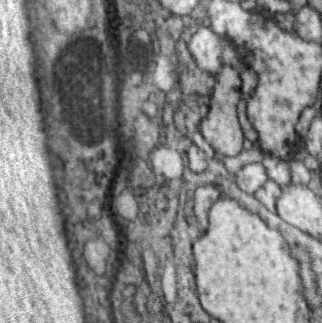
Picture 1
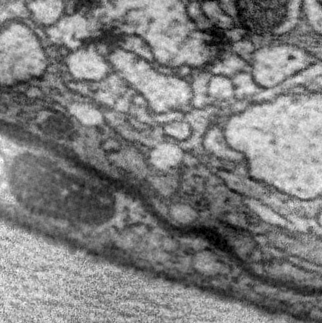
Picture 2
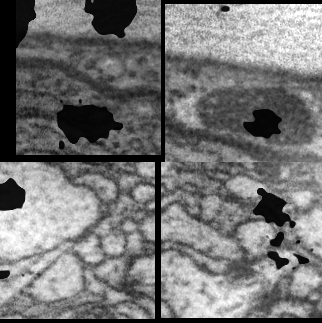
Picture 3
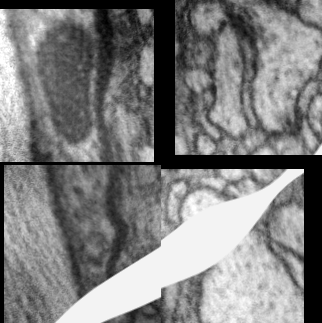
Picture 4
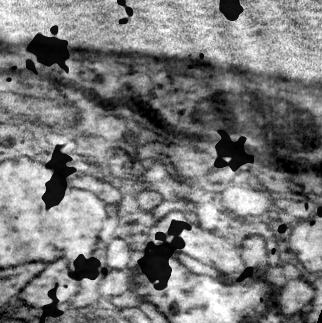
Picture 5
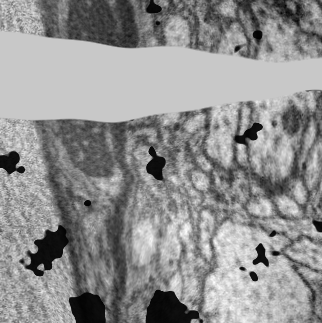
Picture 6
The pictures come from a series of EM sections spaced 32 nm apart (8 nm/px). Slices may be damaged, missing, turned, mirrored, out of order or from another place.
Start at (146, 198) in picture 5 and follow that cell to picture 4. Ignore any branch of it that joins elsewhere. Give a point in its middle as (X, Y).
(207, 147)

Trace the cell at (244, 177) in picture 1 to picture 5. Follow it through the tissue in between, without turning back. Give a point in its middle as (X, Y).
(117, 255)

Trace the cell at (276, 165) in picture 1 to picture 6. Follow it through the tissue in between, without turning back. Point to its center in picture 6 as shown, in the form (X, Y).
(288, 208)

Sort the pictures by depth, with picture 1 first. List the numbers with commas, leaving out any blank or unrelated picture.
1, 2, 3, 4, 5, 6

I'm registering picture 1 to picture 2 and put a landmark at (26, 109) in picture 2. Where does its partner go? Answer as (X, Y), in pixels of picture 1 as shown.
(138, 19)

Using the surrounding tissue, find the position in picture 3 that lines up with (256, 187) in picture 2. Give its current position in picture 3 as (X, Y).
(78, 150)

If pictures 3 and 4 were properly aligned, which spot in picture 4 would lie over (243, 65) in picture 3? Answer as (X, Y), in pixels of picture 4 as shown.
(27, 116)

